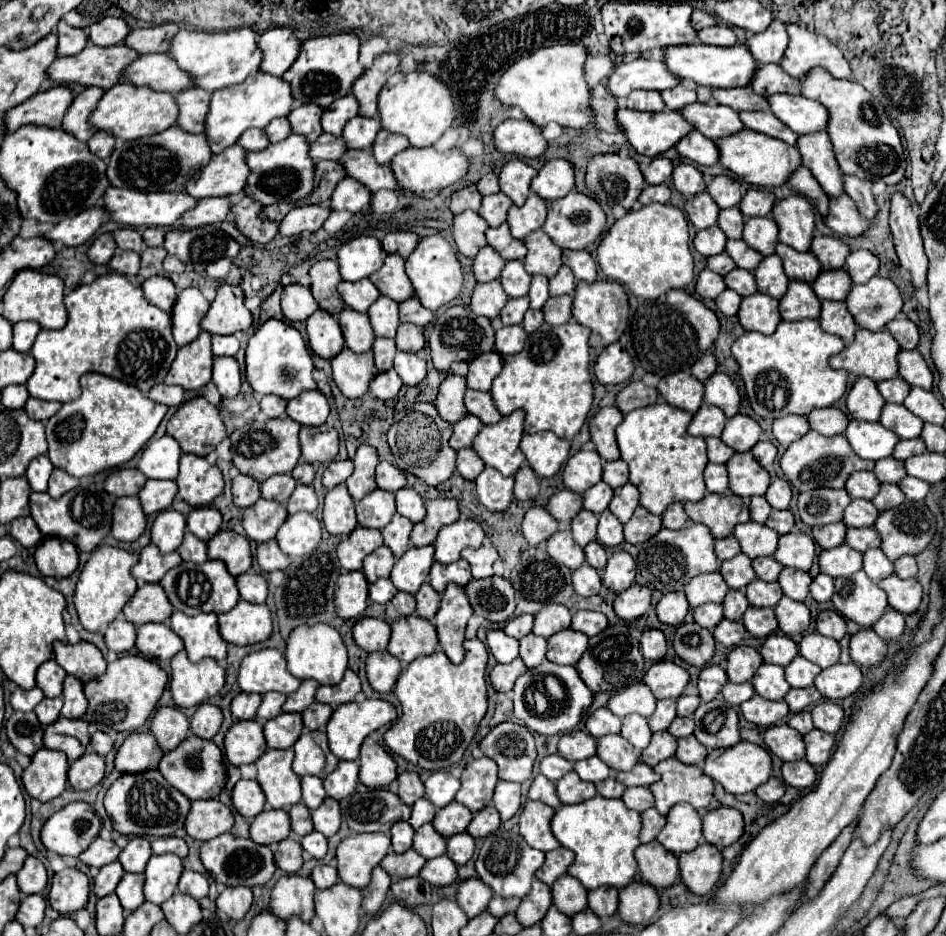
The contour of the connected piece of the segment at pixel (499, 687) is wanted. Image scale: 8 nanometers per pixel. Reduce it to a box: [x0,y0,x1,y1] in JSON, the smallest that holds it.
[489,658,527,692]

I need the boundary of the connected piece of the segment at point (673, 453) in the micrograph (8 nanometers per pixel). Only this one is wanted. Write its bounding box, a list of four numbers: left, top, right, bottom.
[617,404,707,514]

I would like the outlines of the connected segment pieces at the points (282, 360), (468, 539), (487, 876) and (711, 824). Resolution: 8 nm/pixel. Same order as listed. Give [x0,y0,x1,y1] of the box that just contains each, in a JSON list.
[[247,320,317,400],[435,520,483,564],[475,830,545,898],[703,806,745,850]]

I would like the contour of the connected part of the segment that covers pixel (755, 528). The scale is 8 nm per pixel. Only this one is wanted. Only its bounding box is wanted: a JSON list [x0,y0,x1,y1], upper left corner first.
[733,520,779,558]

